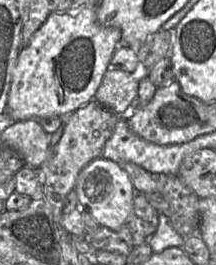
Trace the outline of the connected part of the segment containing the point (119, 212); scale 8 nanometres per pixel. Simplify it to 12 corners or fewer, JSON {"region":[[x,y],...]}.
{"region":[[102,156],[80,171],[79,206],[100,226],[128,225],[135,188]]}

